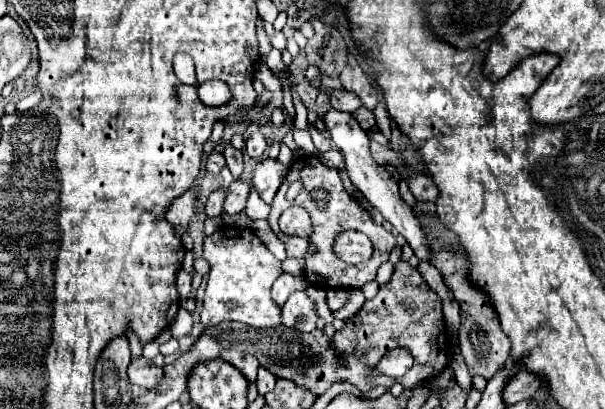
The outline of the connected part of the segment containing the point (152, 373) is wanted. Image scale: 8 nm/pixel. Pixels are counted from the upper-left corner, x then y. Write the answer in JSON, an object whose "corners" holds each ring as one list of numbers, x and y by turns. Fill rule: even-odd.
{"corners":[[139,357,139,359,133,359,129,369,127,369,127,375,129,375,129,381,133,385,139,385,139,387,145,387,145,389,153,389,157,387,159,379,161,379,161,369,155,367,151,361,147,361,145,357]]}

